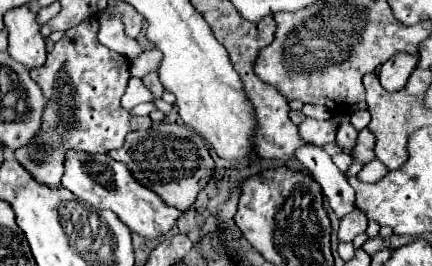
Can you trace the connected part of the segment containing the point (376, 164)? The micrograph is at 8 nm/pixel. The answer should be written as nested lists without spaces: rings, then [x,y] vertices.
[[[378,159],[365,164],[357,174],[357,178],[362,182],[375,183],[388,173],[387,167]]]

